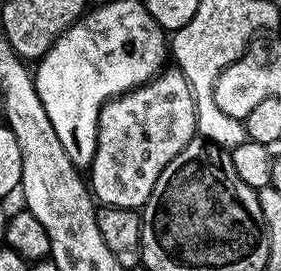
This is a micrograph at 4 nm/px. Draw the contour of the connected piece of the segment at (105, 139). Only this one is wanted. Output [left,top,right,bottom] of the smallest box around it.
[89,68,196,211]

